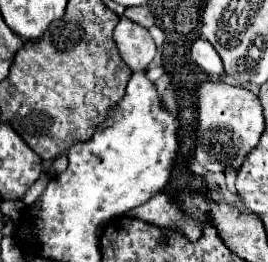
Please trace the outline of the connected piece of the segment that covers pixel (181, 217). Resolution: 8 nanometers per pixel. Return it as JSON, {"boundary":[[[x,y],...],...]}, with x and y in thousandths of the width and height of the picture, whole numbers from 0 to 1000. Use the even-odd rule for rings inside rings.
{"boundary":[[[619,737],[575,744],[560,767],[485,805],[485,828],[507,828],[604,874],[642,874],[664,889],[679,882],[701,920],[731,920],[754,905],[754,851],[687,821]]]}

